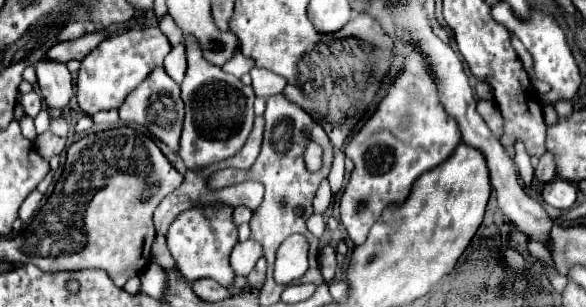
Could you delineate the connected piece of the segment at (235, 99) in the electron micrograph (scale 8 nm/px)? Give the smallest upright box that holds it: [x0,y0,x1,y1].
[178,37,254,171]

